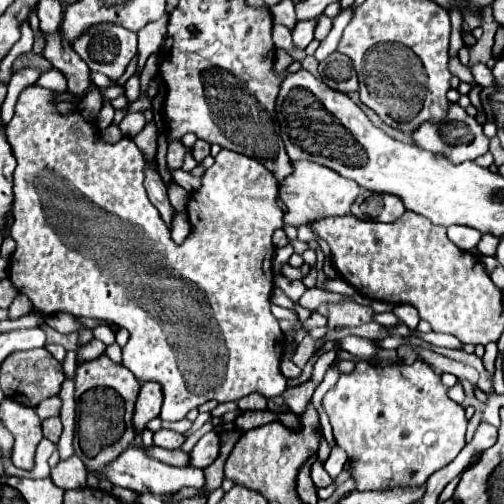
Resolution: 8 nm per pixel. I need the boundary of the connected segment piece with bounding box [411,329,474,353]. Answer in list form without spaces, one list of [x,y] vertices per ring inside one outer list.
[[[417,329],[412,330],[411,334],[437,347],[461,349],[462,351],[466,351],[466,353],[474,353],[474,345],[464,344],[456,339],[456,337],[448,334],[436,333],[433,331],[423,334]]]

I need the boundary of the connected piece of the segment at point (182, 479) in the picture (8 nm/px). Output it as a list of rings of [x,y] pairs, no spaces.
[[[130,447],[126,449],[114,463],[106,465],[102,469],[102,473],[94,473],[96,477],[104,475],[106,479],[112,481],[112,485],[118,485],[118,487],[124,487],[124,489],[130,489],[130,491],[136,491],[136,493],[144,493],[146,489],[152,493],[152,495],[158,495],[158,497],[164,497],[164,495],[176,495],[182,487],[202,487],[204,485],[204,473],[202,469],[196,469],[196,467],[172,467],[172,465],[166,465],[150,455],[146,455],[146,451],[142,449],[136,449],[136,447]]]

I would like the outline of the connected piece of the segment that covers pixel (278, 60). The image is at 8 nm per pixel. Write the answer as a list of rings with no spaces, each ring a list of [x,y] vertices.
[[[277,49],[275,52],[274,71],[281,73],[285,71],[291,64],[293,59],[283,49]]]

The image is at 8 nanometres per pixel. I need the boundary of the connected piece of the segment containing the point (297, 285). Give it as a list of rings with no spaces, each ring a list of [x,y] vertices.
[[[278,277],[276,279],[276,287],[280,287],[292,301],[298,301],[302,297],[302,293],[306,291],[306,287],[304,287],[302,281],[290,281],[286,277]]]

